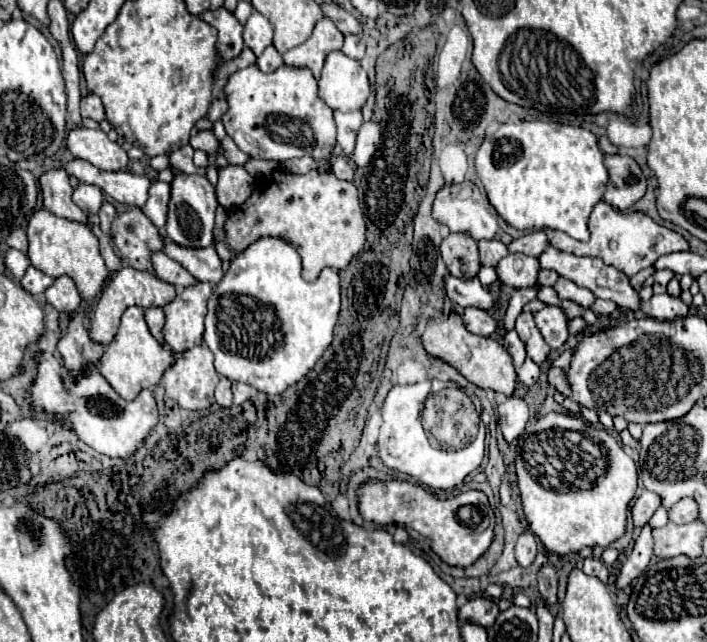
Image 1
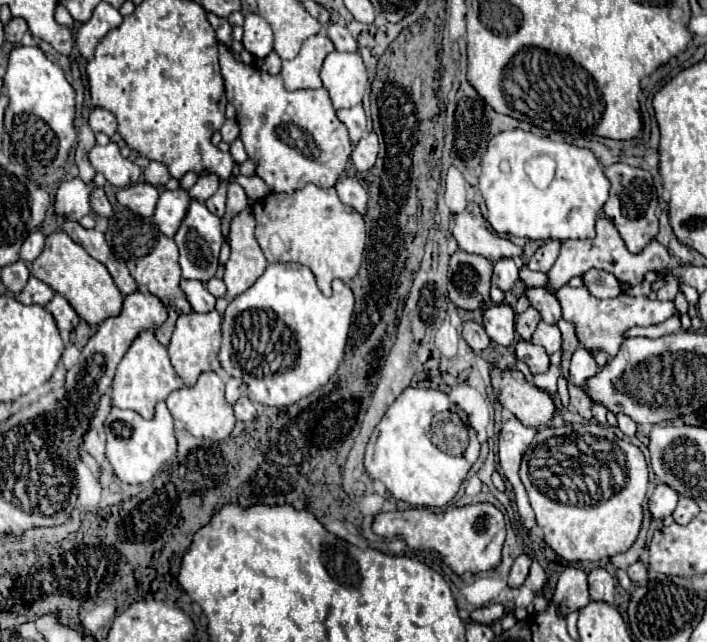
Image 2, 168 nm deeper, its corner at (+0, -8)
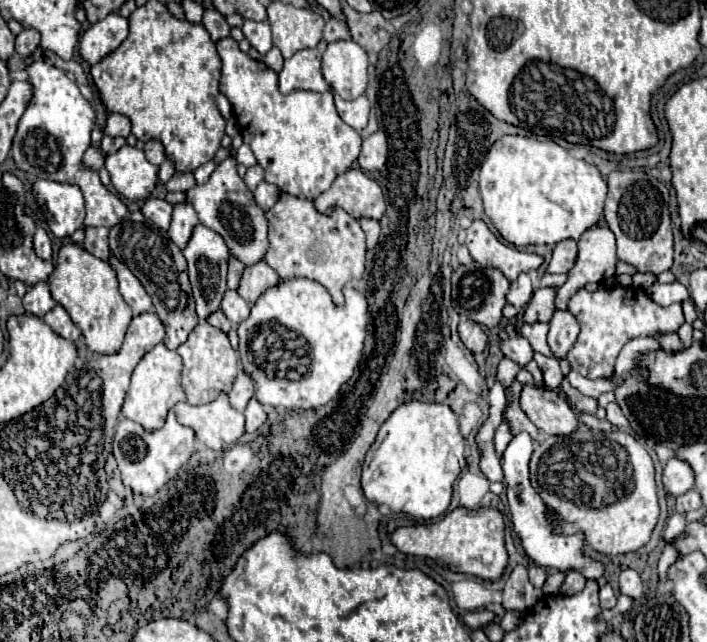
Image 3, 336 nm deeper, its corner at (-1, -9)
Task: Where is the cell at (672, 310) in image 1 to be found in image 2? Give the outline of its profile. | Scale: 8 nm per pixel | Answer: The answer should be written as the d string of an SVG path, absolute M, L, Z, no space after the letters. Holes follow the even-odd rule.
M561 287L557 293L557 299L563 307L563 319L567 319L569 323L575 325L577 331L577 339L579 339L579 347L595 353L595 351L605 351L609 357L615 357L615 353L619 351L621 343L623 343L623 333L635 325L647 327L647 325L657 325L663 323L665 319L673 317L677 311L673 307L671 301L651 301L645 295L639 297L631 297L631 295L617 295L613 299L597 299L593 297L587 287Z

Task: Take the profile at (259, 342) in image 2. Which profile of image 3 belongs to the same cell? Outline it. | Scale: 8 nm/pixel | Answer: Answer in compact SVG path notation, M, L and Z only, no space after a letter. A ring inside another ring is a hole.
M286 278L270 286L252 304L250 316L238 326L238 354L244 372L256 382L256 398L260 404L274 408L318 408L330 402L340 386L350 380L364 348L368 306L366 298L350 286L344 288L344 296L344 306L336 306L320 282L310 278Z

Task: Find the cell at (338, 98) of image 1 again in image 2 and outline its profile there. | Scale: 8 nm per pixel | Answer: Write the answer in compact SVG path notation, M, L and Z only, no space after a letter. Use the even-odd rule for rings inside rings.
M331 51L321 69L323 87L329 91L333 107L355 107L361 103L367 87L367 71L361 53Z

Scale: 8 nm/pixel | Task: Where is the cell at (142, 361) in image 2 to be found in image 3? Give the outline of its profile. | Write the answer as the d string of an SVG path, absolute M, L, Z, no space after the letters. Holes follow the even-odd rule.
M156 344L140 358L132 372L132 382L122 404L122 414L142 424L146 430L158 430L164 424L168 410L180 400L186 400L186 394L180 386L180 356L174 350L168 350L164 344Z

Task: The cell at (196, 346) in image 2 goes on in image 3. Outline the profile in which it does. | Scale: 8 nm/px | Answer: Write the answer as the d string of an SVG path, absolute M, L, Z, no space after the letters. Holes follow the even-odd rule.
M200 322L188 336L184 344L178 346L176 350L182 358L182 388L188 396L188 402L192 404L204 404L212 402L216 394L220 392L230 392L234 378L238 374L238 354L232 348L228 336L214 326L208 326L208 322Z

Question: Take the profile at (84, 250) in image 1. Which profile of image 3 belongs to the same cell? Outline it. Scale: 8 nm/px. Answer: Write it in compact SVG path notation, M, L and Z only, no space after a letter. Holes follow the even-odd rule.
M62 244L56 254L54 272L48 276L48 286L54 300L62 304L72 320L80 326L92 352L112 354L120 348L128 322L132 320L132 310L122 300L116 286L116 274L108 270L108 264L104 260L96 258L80 244Z

